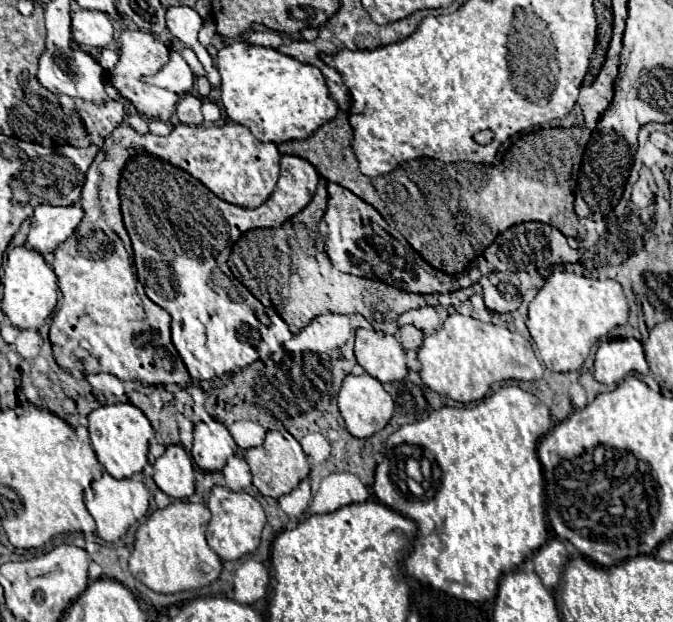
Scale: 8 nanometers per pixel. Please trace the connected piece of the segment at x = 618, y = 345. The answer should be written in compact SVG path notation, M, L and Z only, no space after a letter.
M636 339L602 341L594 359L594 377L600 383L618 383L628 373L648 375L648 363L644 359L642 343Z

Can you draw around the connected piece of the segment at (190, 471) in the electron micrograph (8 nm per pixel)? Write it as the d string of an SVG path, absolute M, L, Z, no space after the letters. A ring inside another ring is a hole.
M168 445L154 465L154 483L176 499L188 499L194 495L194 465L182 445Z

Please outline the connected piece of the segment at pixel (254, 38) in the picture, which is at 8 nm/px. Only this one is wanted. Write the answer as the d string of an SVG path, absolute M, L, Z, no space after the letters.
M268 31L268 33L252 33L252 35L248 37L248 43L278 49L278 47L280 47L280 43L282 43L282 37L280 37L278 33L274 33L274 31Z

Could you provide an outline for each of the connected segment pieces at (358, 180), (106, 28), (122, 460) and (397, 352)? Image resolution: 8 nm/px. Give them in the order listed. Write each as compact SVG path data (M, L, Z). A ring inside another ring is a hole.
M340 111L338 117L334 121L330 121L328 125L320 127L312 137L304 139L304 141L288 141L288 143L280 143L278 145L280 153L282 155L296 155L296 157L302 157L306 161L310 161L316 171L326 179L326 181L332 181L332 183L338 183L346 189L350 189L354 195L358 195L360 199L364 199L366 203L374 205L376 209L382 207L382 201L380 197L372 197L372 195L366 195L366 175L362 175L358 171L358 161L354 157L354 151L352 151L352 127L350 127L350 121L348 121L348 113L346 111Z
M80 9L72 13L72 39L78 45L104 49L114 39L114 27L106 13Z
M130 403L102 405L88 415L88 425L90 425L88 433L90 433L92 449L100 465L114 479L132 477L134 473L140 473L148 465L148 441L154 437L154 429L138 407Z
M356 329L356 361L380 383L400 381L406 377L406 353L402 345L386 333L374 329Z

